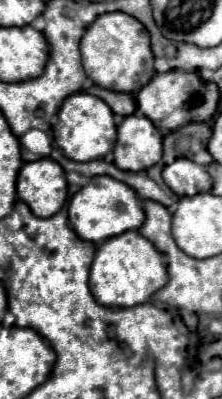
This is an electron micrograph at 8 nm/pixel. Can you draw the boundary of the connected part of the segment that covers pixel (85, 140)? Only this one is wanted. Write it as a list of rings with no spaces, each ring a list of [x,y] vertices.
[[[73,93],[61,105],[61,111],[57,115],[57,125],[53,127],[53,137],[55,137],[57,147],[65,153],[65,157],[73,161],[87,163],[87,161],[101,159],[113,149],[115,139],[117,139],[113,111],[109,109],[105,101],[101,101],[95,95]]]

